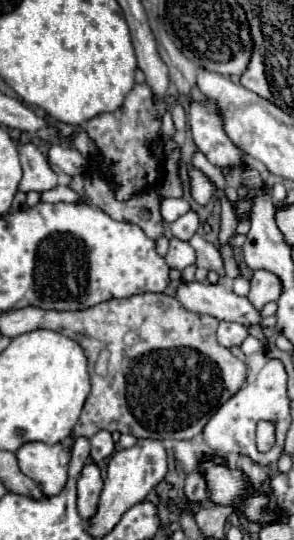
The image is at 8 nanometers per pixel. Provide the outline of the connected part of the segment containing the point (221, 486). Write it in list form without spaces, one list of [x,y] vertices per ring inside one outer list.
[[[212,462],[204,464],[204,474],[214,504],[230,504],[234,496],[244,492],[244,480],[238,470],[230,466],[216,466]]]

